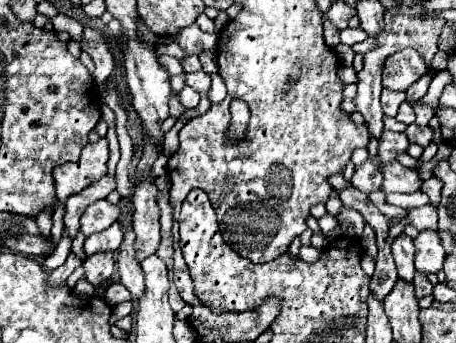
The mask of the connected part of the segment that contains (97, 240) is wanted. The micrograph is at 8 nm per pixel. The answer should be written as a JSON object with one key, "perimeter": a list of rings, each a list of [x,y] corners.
{"perimeter":[[[114,222],[112,228],[108,228],[106,232],[88,236],[84,242],[84,252],[86,256],[92,256],[96,252],[116,252],[122,244],[122,226],[120,222]]]}

